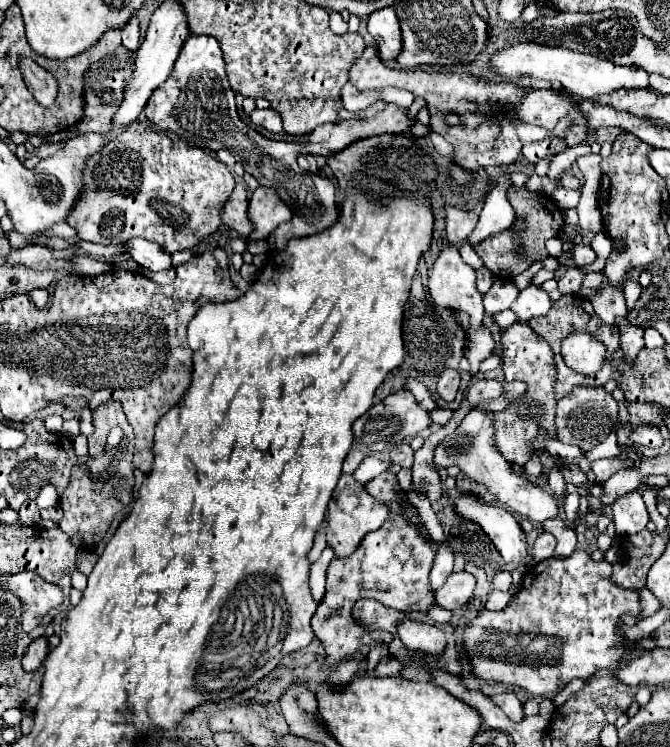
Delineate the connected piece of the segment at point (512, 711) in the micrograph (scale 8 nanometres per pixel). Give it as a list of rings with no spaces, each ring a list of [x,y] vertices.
[[[500,694],[500,696],[494,696],[492,700],[504,710],[504,714],[506,714],[512,722],[520,722],[520,720],[524,718],[524,710],[522,710],[522,704],[520,704],[520,700],[516,698],[516,694]]]

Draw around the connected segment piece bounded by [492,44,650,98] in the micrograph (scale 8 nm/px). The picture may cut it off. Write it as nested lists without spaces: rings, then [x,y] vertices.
[[[516,44],[506,50],[500,50],[492,56],[492,66],[500,76],[518,76],[530,74],[542,80],[558,80],[562,86],[578,98],[598,98],[602,94],[618,92],[618,90],[646,90],[650,88],[648,72],[642,68],[616,66],[606,58],[598,58],[592,54],[580,54],[566,48],[550,48],[540,44]]]

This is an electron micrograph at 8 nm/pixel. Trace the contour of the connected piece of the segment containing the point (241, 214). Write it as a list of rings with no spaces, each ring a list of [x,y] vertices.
[[[236,184],[234,192],[226,200],[220,216],[222,216],[222,222],[228,228],[236,230],[240,236],[244,236],[244,240],[250,236],[250,232],[254,228],[252,228],[252,222],[248,218],[248,196],[246,196],[246,186],[244,184]]]

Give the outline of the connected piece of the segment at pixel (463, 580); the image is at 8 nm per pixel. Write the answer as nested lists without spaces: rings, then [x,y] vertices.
[[[452,572],[448,580],[438,588],[436,602],[446,610],[462,608],[474,594],[474,576],[468,572]]]

